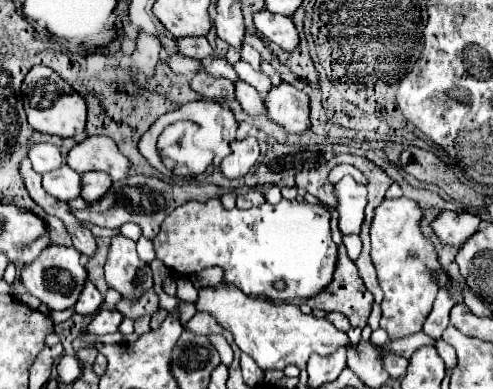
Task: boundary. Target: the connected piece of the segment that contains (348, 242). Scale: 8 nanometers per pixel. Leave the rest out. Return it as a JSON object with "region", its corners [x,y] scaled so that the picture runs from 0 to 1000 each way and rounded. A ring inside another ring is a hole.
{"region":[[[698,604],[694,612],[694,622],[702,635],[708,663],[720,671],[730,656],[734,640],[734,622],[728,612],[728,604]]]}

